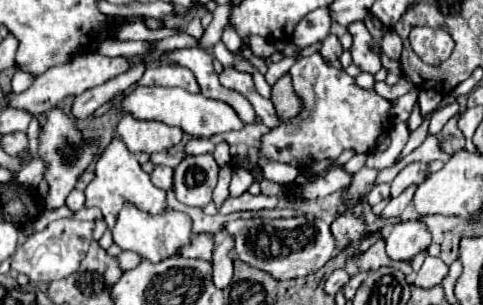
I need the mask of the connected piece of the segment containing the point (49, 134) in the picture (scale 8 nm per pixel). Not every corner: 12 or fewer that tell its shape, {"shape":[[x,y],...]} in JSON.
{"shape":[[60,108],[46,112],[38,152],[18,160],[44,160],[48,208],[66,196],[98,156],[76,118]]}

